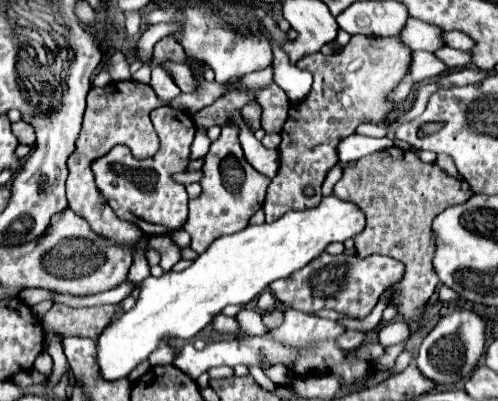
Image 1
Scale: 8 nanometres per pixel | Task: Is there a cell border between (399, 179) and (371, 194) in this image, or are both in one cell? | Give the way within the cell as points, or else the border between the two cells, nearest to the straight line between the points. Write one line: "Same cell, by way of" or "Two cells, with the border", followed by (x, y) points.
Same cell, by way of (387, 186)

